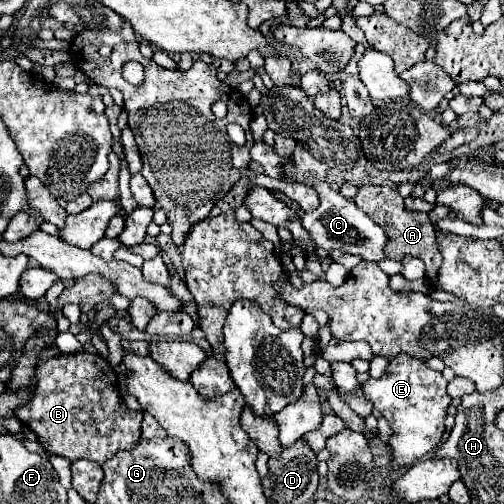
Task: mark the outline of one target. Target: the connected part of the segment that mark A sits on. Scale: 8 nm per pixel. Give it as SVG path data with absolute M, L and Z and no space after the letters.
M359 186L357 194L355 194L355 204L367 214L371 216L371 220L375 220L385 232L387 232L387 258L401 262L405 256L415 256L421 258L425 262L425 278L435 284L435 276L437 270L443 262L441 252L437 250L437 242L435 242L435 228L429 222L429 216L425 212L411 212L405 208L403 198L399 196L397 190L389 188L389 186Z

